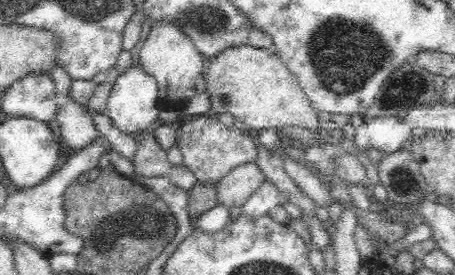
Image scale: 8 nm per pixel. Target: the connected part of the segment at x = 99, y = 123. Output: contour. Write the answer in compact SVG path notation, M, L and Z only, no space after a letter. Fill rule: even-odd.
M74 80L72 82L72 100L86 106L86 112L88 116L94 120L94 126L96 130L102 134L102 138L108 140L110 148L120 152L124 158L128 158L130 162L134 162L134 156L136 156L136 148L138 148L138 136L132 136L132 134L124 134L120 132L110 118L98 118L96 112L92 112L88 108L90 104L90 98L94 94L94 88L96 88L96 80Z

